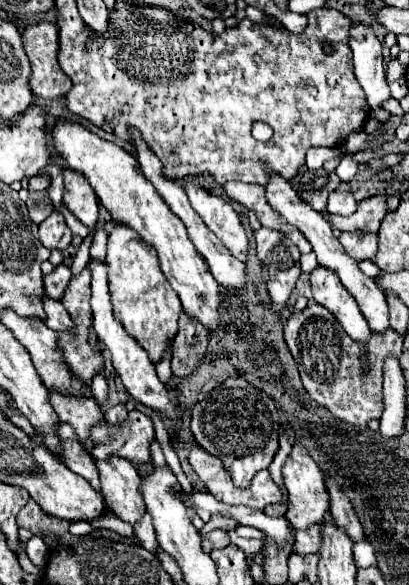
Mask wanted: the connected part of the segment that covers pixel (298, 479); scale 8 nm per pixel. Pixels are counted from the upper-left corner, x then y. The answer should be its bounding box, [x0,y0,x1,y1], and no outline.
[282,444,330,530]

